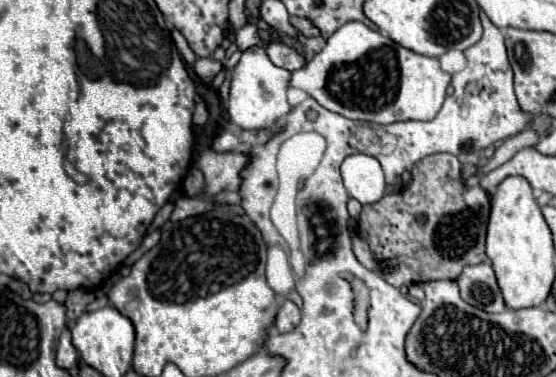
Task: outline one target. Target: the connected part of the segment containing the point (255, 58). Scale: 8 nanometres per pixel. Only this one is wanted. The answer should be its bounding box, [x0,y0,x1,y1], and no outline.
[229,48,291,130]

